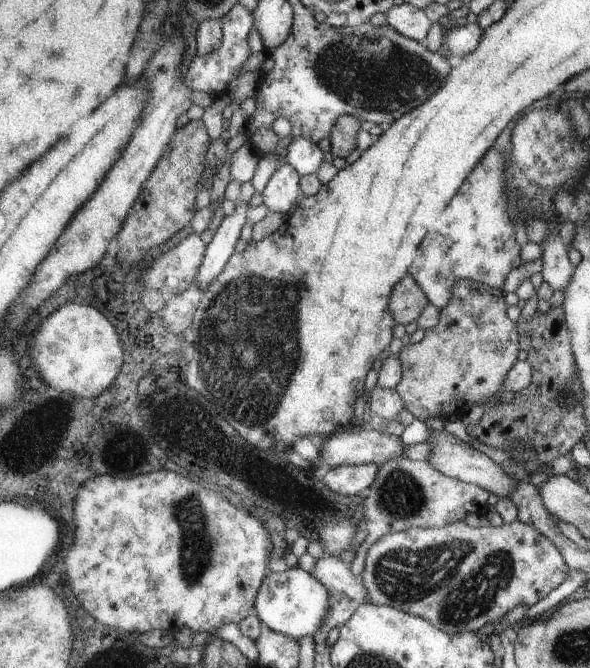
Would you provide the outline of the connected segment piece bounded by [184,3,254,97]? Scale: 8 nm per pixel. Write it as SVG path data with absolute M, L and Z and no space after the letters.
M236 3L221 20L222 42L220 42L220 46L206 56L195 55L190 62L190 68L188 68L186 76L184 76L186 86L189 86L192 90L209 92L213 97L222 96L227 92L230 82L235 80L234 78L252 54L250 46L248 46L248 38L254 25L254 17L250 10L244 5Z

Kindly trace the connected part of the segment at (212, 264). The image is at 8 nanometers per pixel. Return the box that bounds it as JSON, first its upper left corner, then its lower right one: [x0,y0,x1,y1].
[196,200,249,291]

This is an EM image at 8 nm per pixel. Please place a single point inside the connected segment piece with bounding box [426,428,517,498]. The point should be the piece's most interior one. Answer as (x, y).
(451, 456)

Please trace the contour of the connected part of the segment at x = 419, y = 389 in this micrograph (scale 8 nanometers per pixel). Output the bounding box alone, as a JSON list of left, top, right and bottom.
[395,280,520,421]

